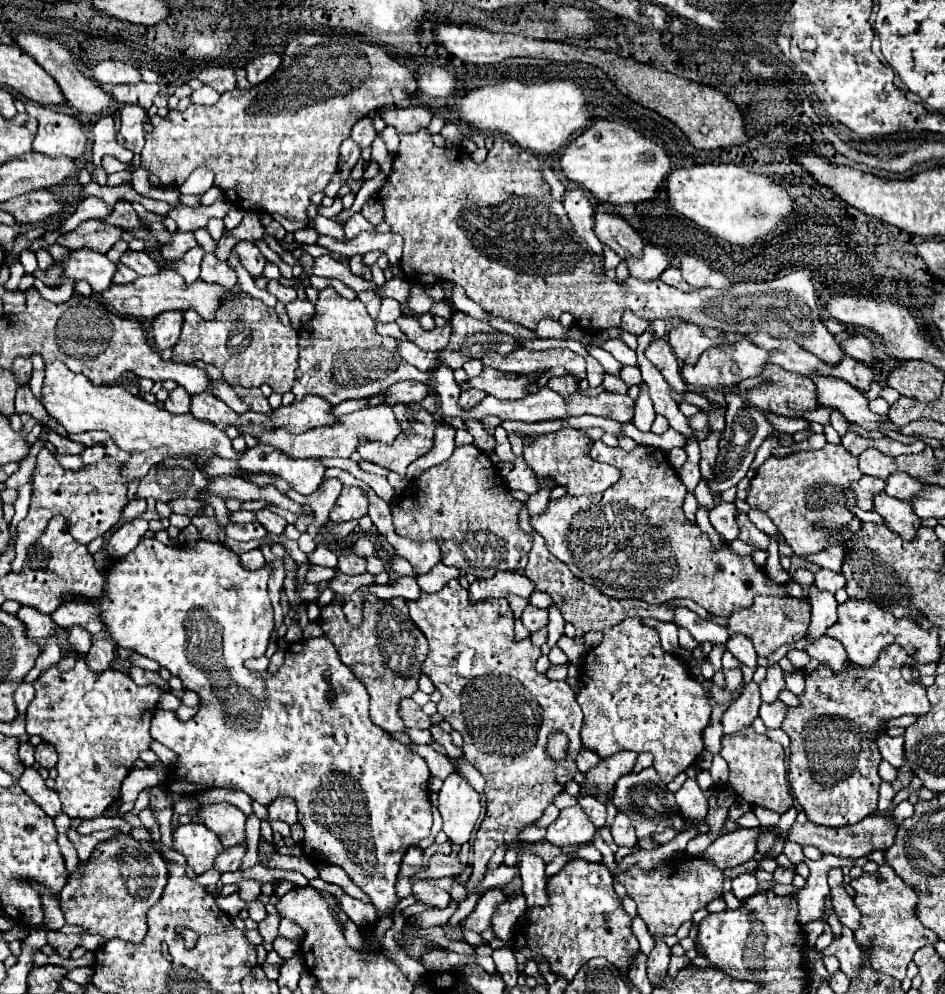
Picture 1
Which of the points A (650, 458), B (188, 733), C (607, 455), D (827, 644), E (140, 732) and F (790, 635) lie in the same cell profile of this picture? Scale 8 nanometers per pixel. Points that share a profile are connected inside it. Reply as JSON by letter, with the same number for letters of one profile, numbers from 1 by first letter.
{"A":1,"B":2,"C":1,"D":3,"E":4,"F":5}

